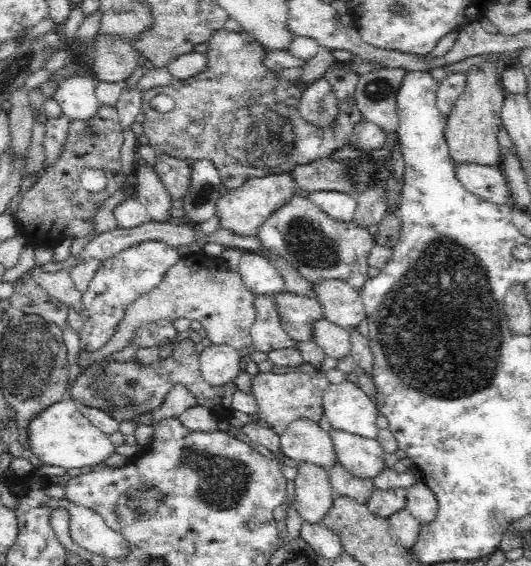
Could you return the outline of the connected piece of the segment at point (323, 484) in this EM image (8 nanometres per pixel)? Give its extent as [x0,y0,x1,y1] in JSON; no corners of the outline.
[293,462,334,523]

